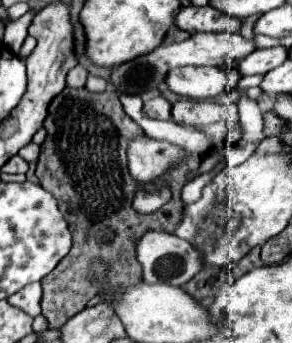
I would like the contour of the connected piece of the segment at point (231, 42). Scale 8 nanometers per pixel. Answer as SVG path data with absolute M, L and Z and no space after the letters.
M215 32L215 34L191 34L191 38L183 42L173 42L167 46L159 46L153 52L139 56L135 60L123 62L111 70L111 84L115 86L117 94L131 94L141 96L147 90L161 88L165 84L165 76L173 68L181 66L231 66L233 62L245 58L255 50L253 40L241 38L241 34L229 34L229 32Z

